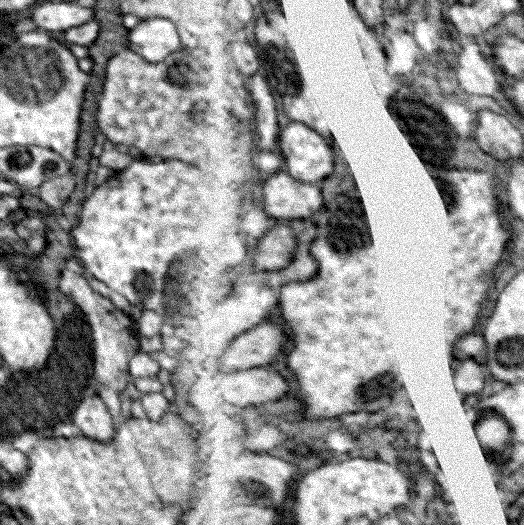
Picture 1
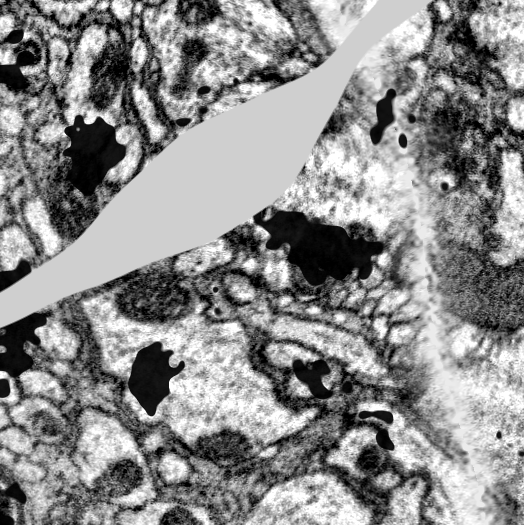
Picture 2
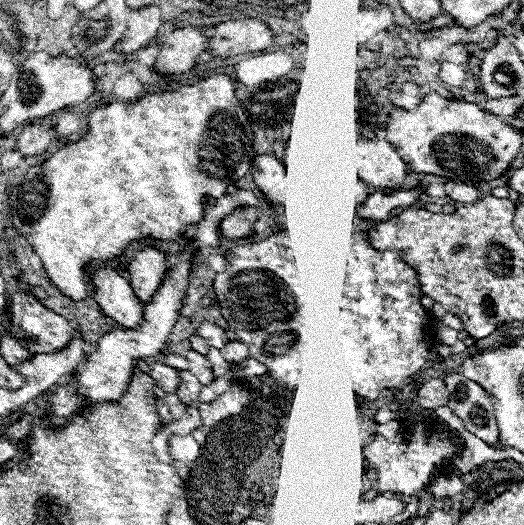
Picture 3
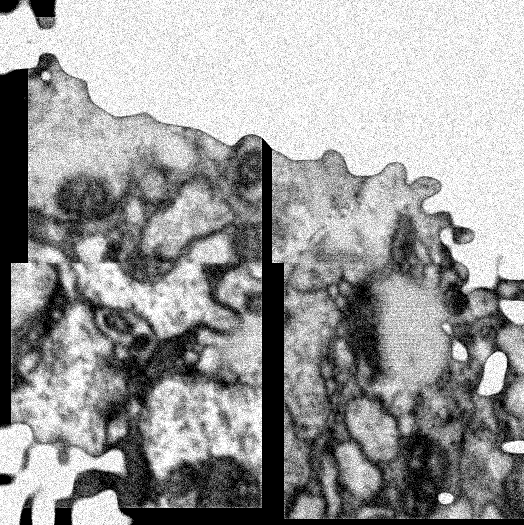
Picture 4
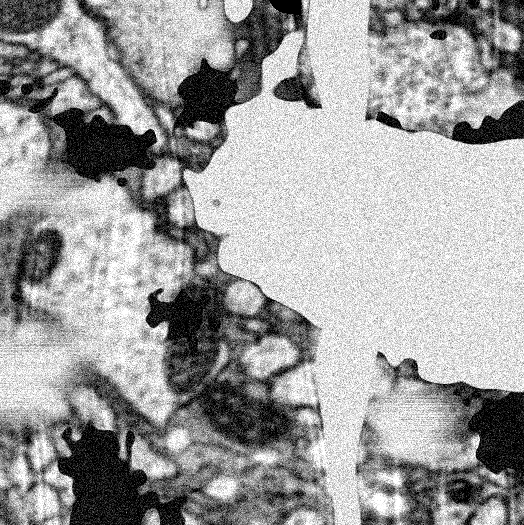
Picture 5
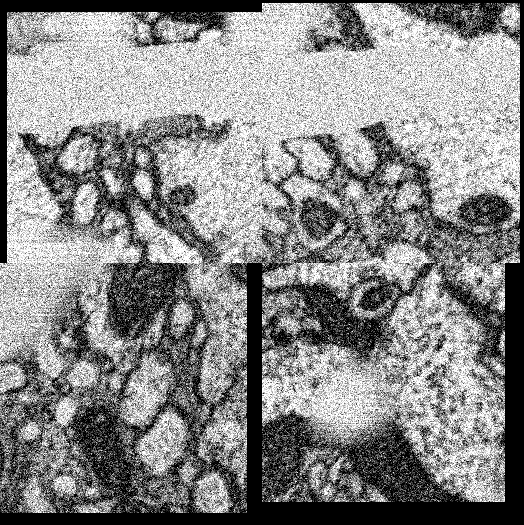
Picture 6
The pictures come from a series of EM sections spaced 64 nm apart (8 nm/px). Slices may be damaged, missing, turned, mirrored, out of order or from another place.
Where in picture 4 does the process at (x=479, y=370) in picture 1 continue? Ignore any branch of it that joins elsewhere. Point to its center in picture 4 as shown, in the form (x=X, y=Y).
(x=156, y=188)

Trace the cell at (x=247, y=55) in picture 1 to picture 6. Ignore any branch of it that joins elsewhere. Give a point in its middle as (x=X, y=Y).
(x=181, y=318)

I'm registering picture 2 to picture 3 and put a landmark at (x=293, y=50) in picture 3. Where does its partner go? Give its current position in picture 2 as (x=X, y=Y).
(x=27, y=208)

